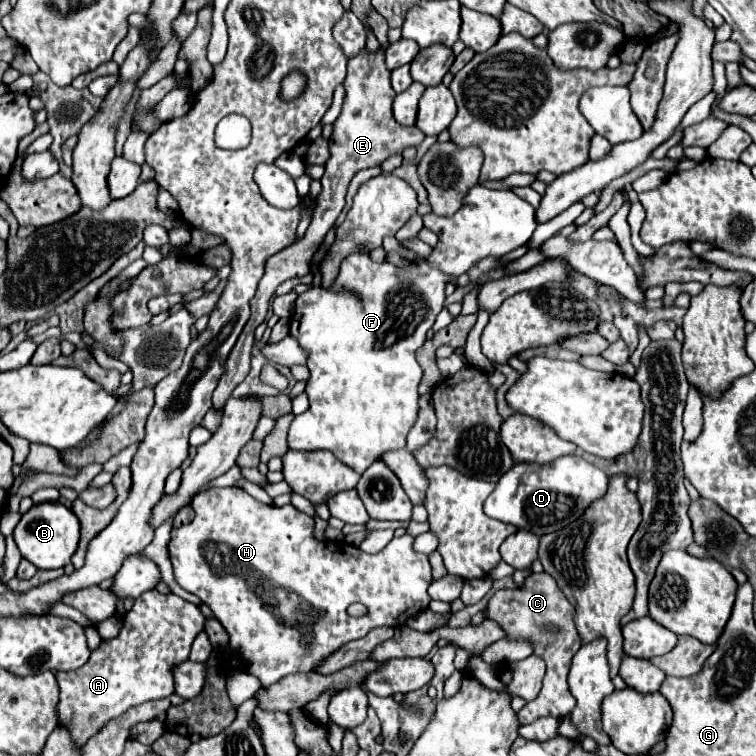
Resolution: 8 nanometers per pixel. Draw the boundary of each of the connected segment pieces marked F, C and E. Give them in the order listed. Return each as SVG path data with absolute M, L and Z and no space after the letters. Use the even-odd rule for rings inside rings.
M474 185L452 217L439 217L434 213L423 216L424 226L440 237L438 245L442 245L442 249L436 245L428 257L410 261L406 267L396 267L388 261L376 263L368 253L352 253L340 263L332 289L314 287L300 293L290 319L290 335L296 337L310 355L310 381L306 393L312 393L312 401L308 411L294 417L290 423L288 447L294 451L328 449L358 473L372 465L380 451L406 447L406 435L418 417L418 383L422 379L416 349L422 347L436 315L444 309L446 285L452 277L460 277L480 259L502 257L524 245L538 225L534 213L536 209L512 191L494 191Z
M532 573L524 587L520 589L502 589L494 593L494 597L488 603L488 617L502 625L502 629L508 633L508 639L530 639L534 643L534 653L540 655L546 661L546 675L540 695L526 703L524 709L518 713L520 725L528 725L540 717L566 717L576 701L572 699L568 691L568 669L574 653L580 649L580 637L572 623L574 609L570 607L568 599L564 599L564 593L558 591L556 581L548 573ZM552 629L558 629L556 633Z
M364 49L364 51L360 51L360 55L356 59L350 59L344 87L346 87L346 99L344 99L342 113L334 123L334 135L330 139L330 159L326 163L326 173L320 181L322 183L322 193L316 199L318 207L312 215L312 223L310 223L304 239L292 243L290 247L286 247L284 251L280 251L280 253L272 255L272 259L268 259L266 273L260 279L258 291L250 301L250 319L242 329L234 349L230 351L226 371L224 371L216 391L214 391L212 409L216 409L216 411L224 409L224 405L230 399L234 387L238 383L242 383L244 377L250 371L250 349L254 345L254 330L265 321L268 301L274 295L276 287L280 283L284 283L286 279L302 277L302 275L310 273L308 261L314 257L318 243L324 239L324 235L334 225L340 211L344 209L344 197L346 197L346 189L348 189L350 179L360 169L376 167L382 161L386 161L390 155L402 153L406 147L418 145L424 139L424 133L418 127L400 127L400 123L396 123L396 119L392 115L392 99L396 97L396 93L392 91L392 85L390 85L390 71L384 65L384 51L370 53L368 49Z

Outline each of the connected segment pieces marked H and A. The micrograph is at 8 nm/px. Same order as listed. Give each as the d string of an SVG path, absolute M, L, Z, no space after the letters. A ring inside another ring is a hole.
M240 487L204 491L194 499L194 511L196 517L188 525L174 527L170 533L168 553L174 579L182 589L196 593L228 631L230 647L224 653L222 665L230 669L246 667L262 685L272 685L296 671L312 671L312 667L324 659L324 655L336 651L336 647L362 639L374 627L396 627L404 623L406 617L424 611L430 603L430 563L426 555L414 551L414 537L410 535L392 539L376 555L368 555L346 541L328 541L326 545L312 537L312 517L292 505L264 505ZM352 603L366 605L368 613L350 617L348 607Z
M148 591L140 595L132 607L130 613L124 615L124 625L122 631L116 639L102 641L96 651L92 651L88 663L76 671L70 673L56 673L56 681L60 685L60 703L58 703L58 721L68 723L68 729L72 731L72 737L76 743L84 745L108 719L114 719L128 711L134 705L152 701L152 699L162 699L174 693L174 675L172 669L184 661L188 661L190 647L194 637L204 629L206 617L202 611L184 601L182 597L170 593L162 595L158 591Z

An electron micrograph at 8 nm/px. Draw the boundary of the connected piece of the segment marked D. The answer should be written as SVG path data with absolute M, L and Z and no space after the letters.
M576 455L560 457L548 465L516 463L500 477L494 493L484 503L484 513L540 537L576 521L596 499L606 495L608 481L610 477L602 469L576 459Z

